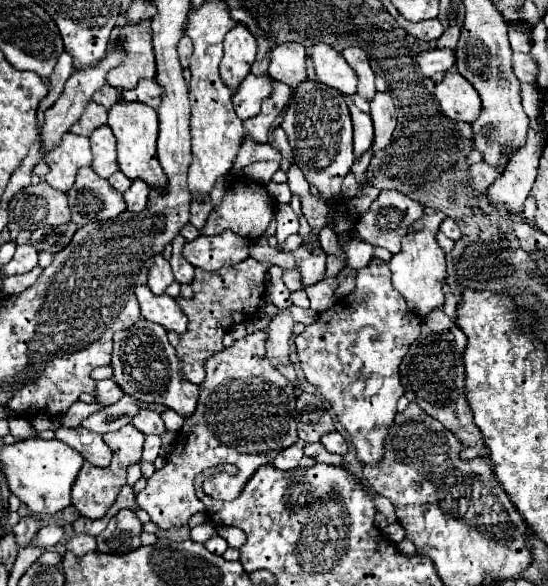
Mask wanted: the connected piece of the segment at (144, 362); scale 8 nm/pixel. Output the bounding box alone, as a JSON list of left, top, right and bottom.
[110,319,198,417]

